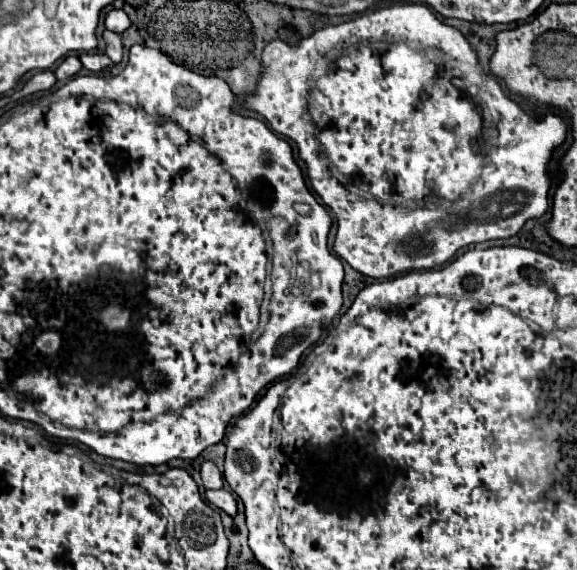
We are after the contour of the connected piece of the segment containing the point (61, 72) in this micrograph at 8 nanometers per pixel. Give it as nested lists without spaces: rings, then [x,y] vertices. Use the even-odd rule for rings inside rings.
[[[68,56],[58,68],[56,68],[56,78],[58,80],[70,80],[72,76],[76,76],[82,70],[82,64],[78,60],[78,56]]]

